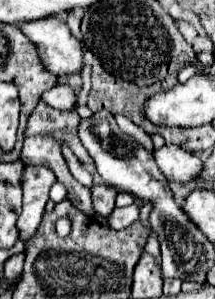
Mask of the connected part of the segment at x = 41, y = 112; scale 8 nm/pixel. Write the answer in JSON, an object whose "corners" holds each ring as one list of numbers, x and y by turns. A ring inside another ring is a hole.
{"corners":[[39,100,37,108,29,116,27,124,27,136,31,134,51,134,59,142,67,142,67,146,77,154,77,158,83,164,93,164,93,158,87,154,83,148,79,136,77,136,77,126,79,126,79,114,59,114,55,108,47,106,43,100]]}

